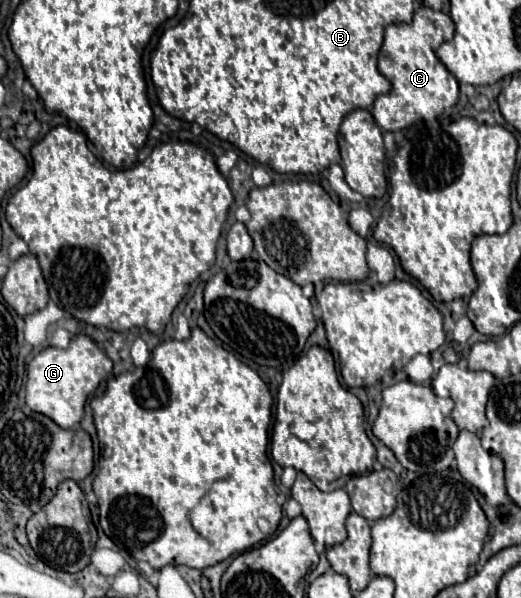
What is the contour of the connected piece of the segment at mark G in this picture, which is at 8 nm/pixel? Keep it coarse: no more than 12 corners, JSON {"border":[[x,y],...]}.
{"border":[[84,334],[28,366],[26,406],[72,428],[112,360]]}

